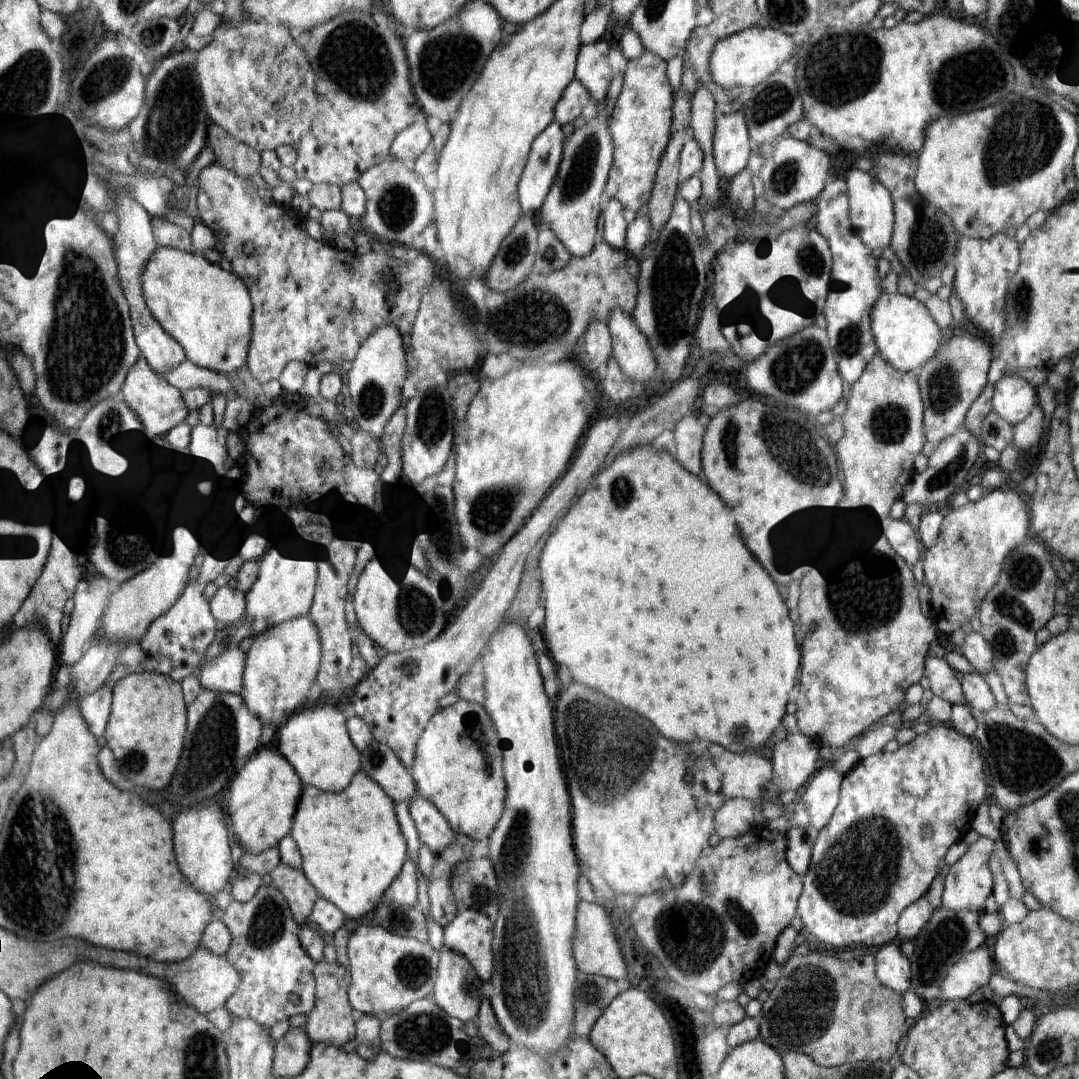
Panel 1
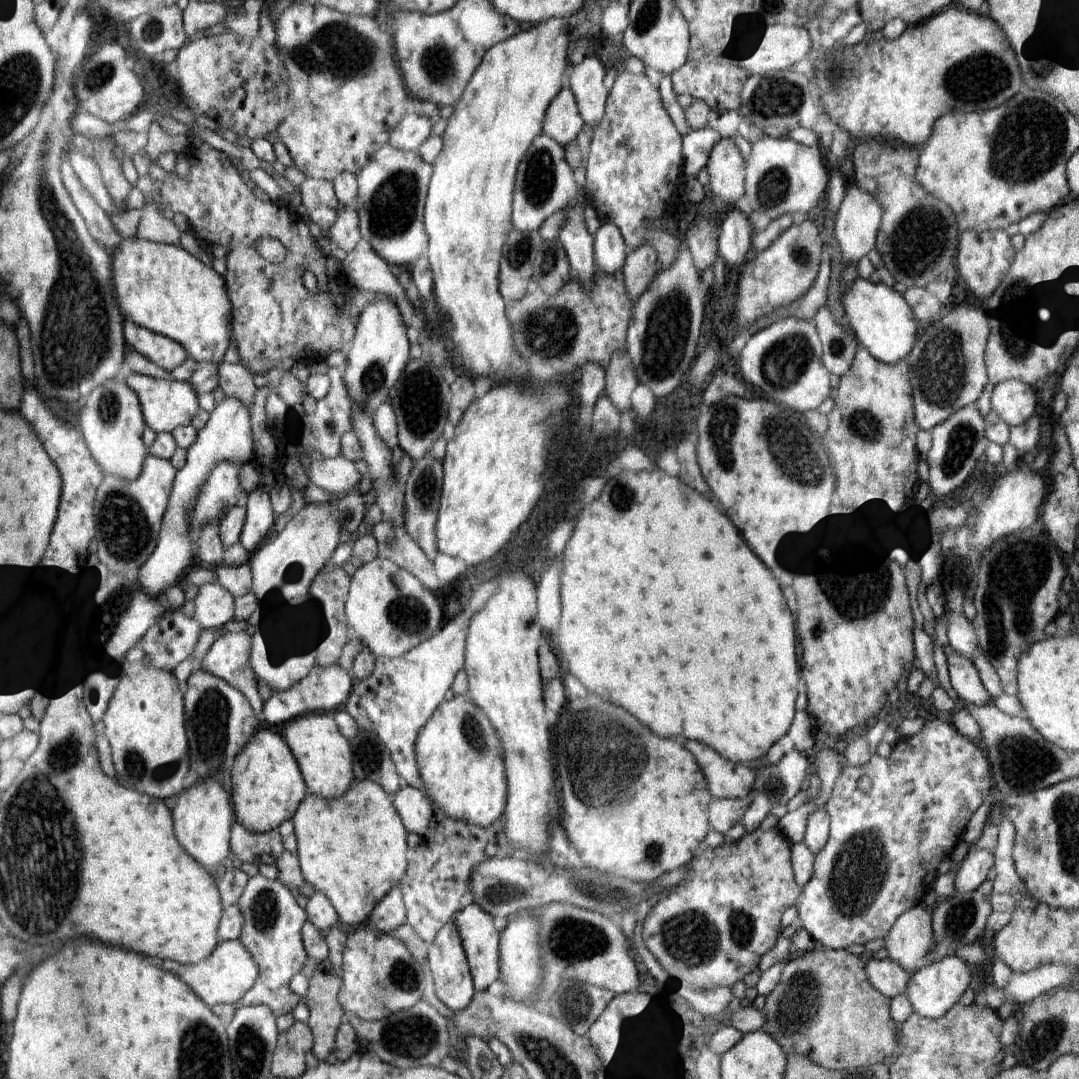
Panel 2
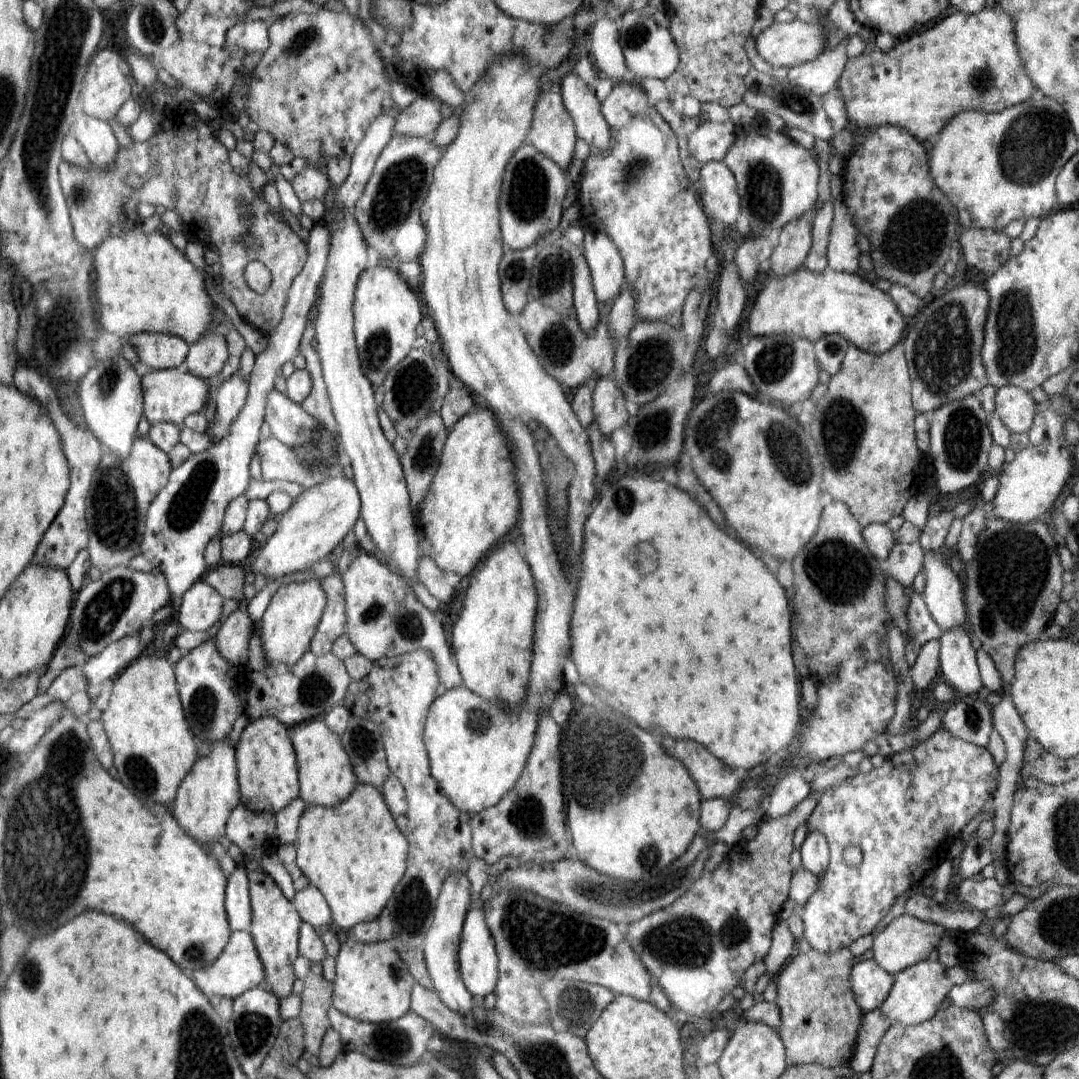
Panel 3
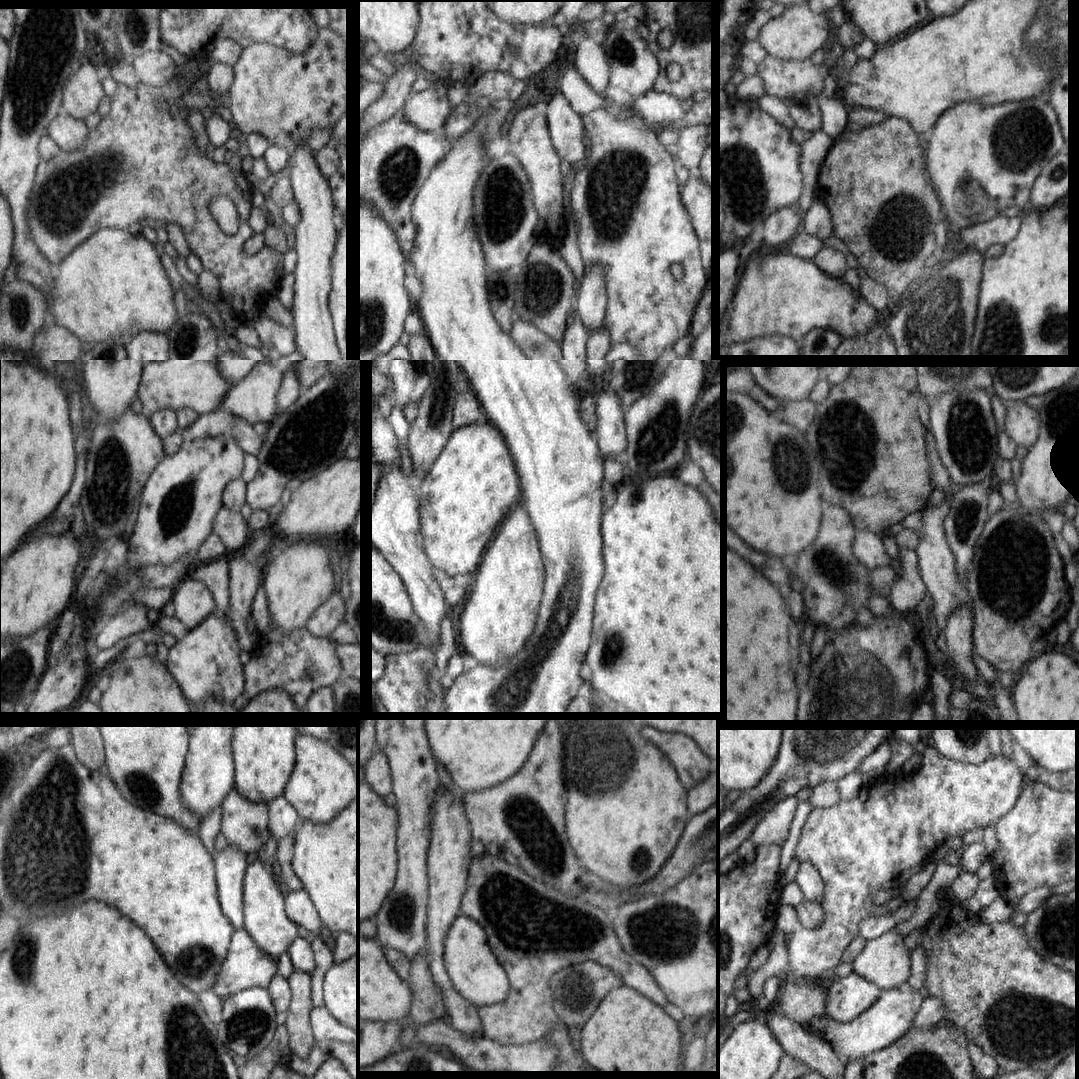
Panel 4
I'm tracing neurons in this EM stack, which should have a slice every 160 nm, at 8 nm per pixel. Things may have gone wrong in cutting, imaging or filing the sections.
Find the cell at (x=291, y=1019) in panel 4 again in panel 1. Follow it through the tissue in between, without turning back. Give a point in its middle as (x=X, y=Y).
(x=331, y=1022)

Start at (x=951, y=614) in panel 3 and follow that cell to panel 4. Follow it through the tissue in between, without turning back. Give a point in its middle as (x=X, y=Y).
(x=937, y=565)

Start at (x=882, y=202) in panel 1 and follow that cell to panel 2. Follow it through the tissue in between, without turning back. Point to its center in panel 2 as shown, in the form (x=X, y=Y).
(x=858, y=220)

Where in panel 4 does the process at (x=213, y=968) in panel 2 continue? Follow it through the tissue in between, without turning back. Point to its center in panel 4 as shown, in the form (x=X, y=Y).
(x=247, y=967)

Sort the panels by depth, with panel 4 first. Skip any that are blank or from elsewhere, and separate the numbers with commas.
4, 3, 2, 1

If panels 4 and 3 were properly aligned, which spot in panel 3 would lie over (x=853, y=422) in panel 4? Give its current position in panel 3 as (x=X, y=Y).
(x=846, y=415)

